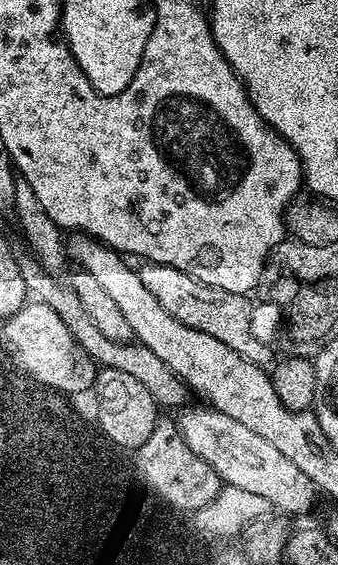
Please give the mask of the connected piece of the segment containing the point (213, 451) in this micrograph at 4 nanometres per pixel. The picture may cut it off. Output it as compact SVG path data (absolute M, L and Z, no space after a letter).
M187 407L177 417L177 428L183 441L205 463L217 471L220 482L232 485L236 489L261 495L280 514L307 513L317 498L317 490L311 480L296 467L289 463L269 439L257 435L257 431L249 431L245 423L237 423L237 419L229 419L229 415L218 413L210 407L191 409Z

